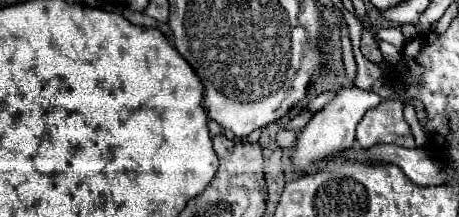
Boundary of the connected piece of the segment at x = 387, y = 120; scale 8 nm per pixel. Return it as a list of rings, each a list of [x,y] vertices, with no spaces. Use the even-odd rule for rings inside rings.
[[[399,99],[393,101],[383,101],[379,107],[369,109],[363,119],[357,125],[357,143],[365,149],[373,147],[373,145],[381,145],[381,143],[393,143],[393,145],[401,145],[407,149],[415,147],[415,139],[411,135],[411,127],[403,117],[403,103]]]

